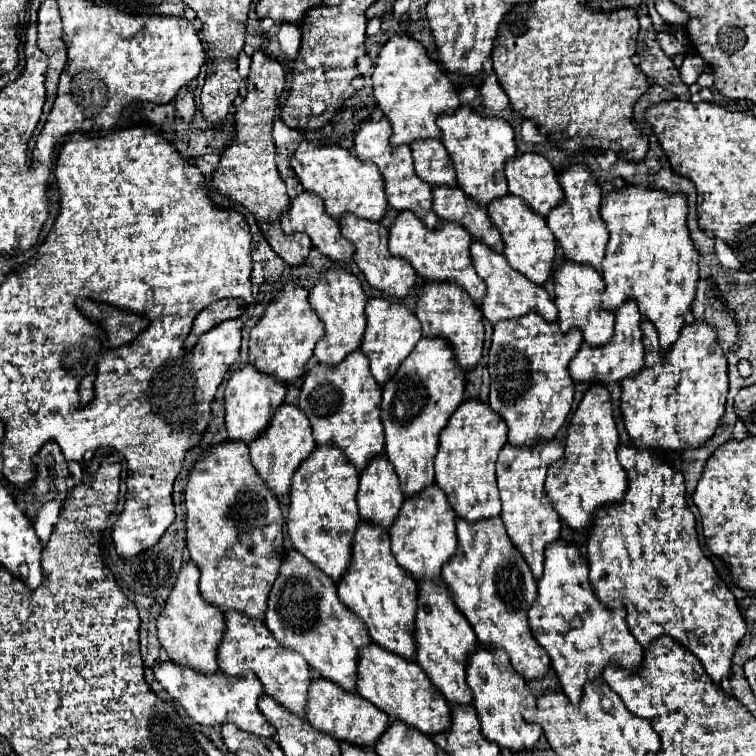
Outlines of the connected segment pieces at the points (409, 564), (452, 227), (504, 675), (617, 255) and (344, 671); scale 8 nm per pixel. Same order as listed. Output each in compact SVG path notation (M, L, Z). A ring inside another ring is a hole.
M437 485L427 487L425 491L407 497L401 505L401 511L389 531L391 551L399 563L417 583L421 581L439 581L441 567L457 551L457 533L455 533L455 511L447 503L447 497Z
M401 211L395 225L391 227L389 235L389 251L391 255L397 255L411 263L411 267L425 279L425 281L451 281L463 287L473 303L481 309L481 303L485 299L485 283L477 277L471 257L469 257L469 245L473 237L469 231L463 229L461 223L447 223L439 221L437 229L427 229L419 217L415 217L411 211Z
M477 651L471 655L471 663L467 665L467 685L473 693L473 705L477 709L481 721L481 733L487 741L495 741L499 747L511 751L527 751L533 749L543 731L539 725L525 723L521 711L527 705L527 687L519 675L513 675L511 667L507 667L507 655L499 655L499 651Z
M629 185L603 199L601 217L609 229L607 253L603 257L605 293L601 307L617 311L633 297L639 313L655 325L661 351L667 351L685 325L683 317L691 309L699 279L699 253L689 239L685 223L687 197Z
M295 549L283 559L279 577L273 583L265 625L283 647L303 655L307 665L319 671L323 679L355 693L359 649L369 645L371 637L363 631L363 623L359 623L359 619L341 603L337 585Z

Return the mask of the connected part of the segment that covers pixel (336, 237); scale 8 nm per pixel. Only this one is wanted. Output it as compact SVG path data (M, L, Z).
M305 191L291 201L289 211L283 213L281 227L287 235L291 233L309 235L313 247L335 263L347 261L355 253L355 249L351 249L351 243L343 239L339 223L325 213L323 201L313 193Z

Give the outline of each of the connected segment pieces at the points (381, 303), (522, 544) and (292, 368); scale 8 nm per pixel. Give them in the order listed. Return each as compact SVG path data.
M369 299L367 307L365 307L365 315L367 315L367 329L363 335L361 351L369 359L371 375L375 377L375 381L379 385L383 385L395 375L399 365L407 359L409 351L413 351L413 347L421 339L421 327L419 327L419 321L413 311L405 309L401 303L393 303L389 299Z
M549 441L543 445L537 443L535 447L523 447L523 449L505 445L499 451L497 459L497 485L499 485L499 499L503 503L501 519L505 523L511 543L515 543L515 549L527 561L535 581L539 581L543 575L545 545L559 539L561 533L561 521L555 515L555 511L549 507L549 499L543 491L547 469L561 457L563 457L563 445L557 441Z
M291 283L283 287L283 291L265 309L261 321L251 329L249 355L253 355L251 361L257 367L257 371L271 375L285 385L291 385L305 373L305 365L311 359L313 349L323 335L323 323L309 307L307 291Z

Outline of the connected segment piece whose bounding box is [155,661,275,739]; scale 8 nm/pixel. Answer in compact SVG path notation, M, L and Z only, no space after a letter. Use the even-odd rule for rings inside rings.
M171 661L161 663L155 667L155 679L163 685L163 689L185 709L187 717L191 717L195 723L205 727L221 727L225 723L235 723L241 731L253 733L263 739L275 737L275 727L271 727L257 703L263 695L263 685L253 677L247 675L247 679L225 679L223 673L215 675L199 675L197 671L191 671L187 667L179 667Z

